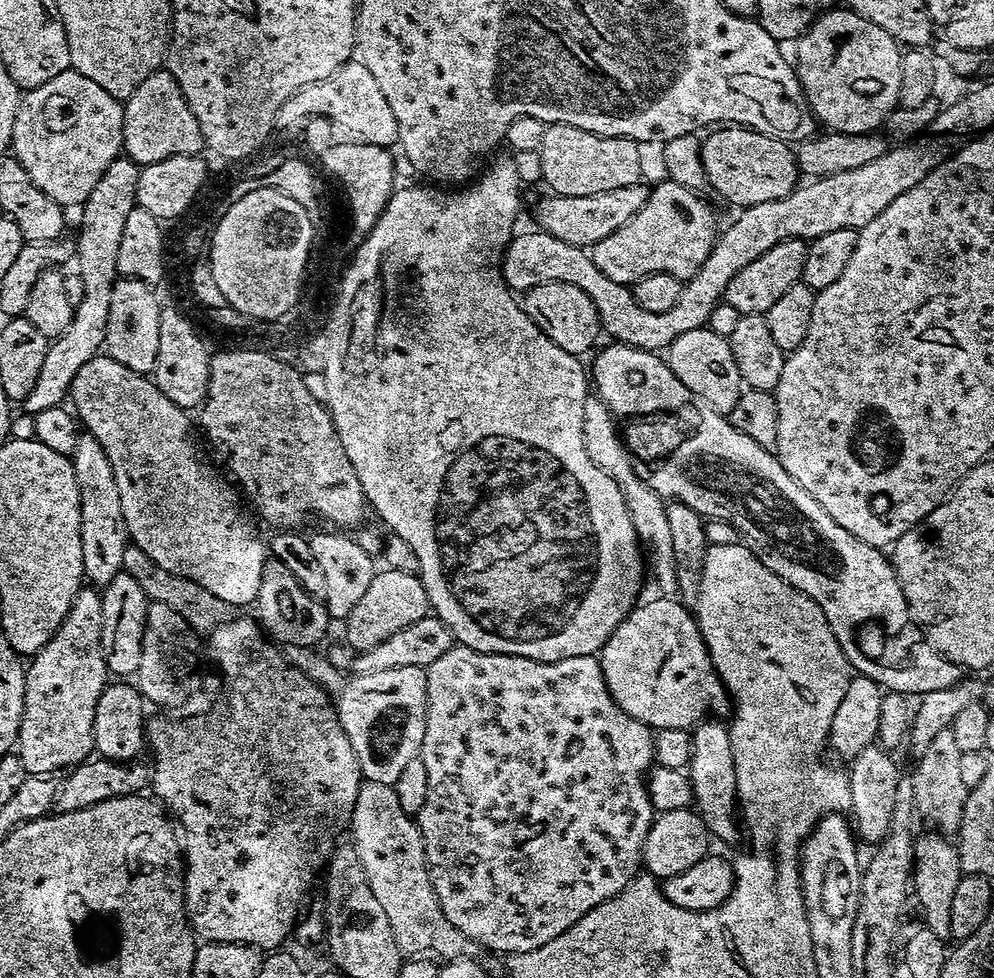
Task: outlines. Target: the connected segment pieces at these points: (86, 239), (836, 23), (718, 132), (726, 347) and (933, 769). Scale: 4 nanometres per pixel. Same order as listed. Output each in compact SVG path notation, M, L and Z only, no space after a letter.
M118 158L106 166L106 174L98 178L98 186L90 190L82 205L84 213L80 216L80 233L74 244L75 275L82 280L82 300L72 310L72 321L68 329L49 343L46 358L42 358L42 372L34 382L34 390L22 401L25 413L35 414L50 410L65 403L69 395L74 374L86 366L93 356L101 355L106 338L106 322L110 314L112 285L118 279L118 245L122 243L122 229L126 227L126 218L130 210L138 207L136 191L140 168L127 158Z
M833 6L821 11L808 25L808 31L795 41L794 67L800 85L808 95L808 104L817 121L833 132L863 132L879 129L899 105L902 86L902 48L882 26L874 26L847 6Z
M720 126L709 131L700 146L700 161L709 185L713 184L730 203L740 208L749 208L758 202L774 202L798 187L798 161L789 141L779 140L743 126Z
M707 326L698 330L686 330L686 334L676 338L668 347L666 359L670 370L680 379L682 386L702 398L702 402L725 414L737 411L742 400L742 381L732 345L725 337L714 334Z
M951 728L942 730L942 734L938 734L915 761L916 773L911 773L910 776L916 816L928 824L933 824L933 829L944 834L959 833L962 814L966 810L970 790L962 779L963 753L962 750L958 750L958 742L954 739Z

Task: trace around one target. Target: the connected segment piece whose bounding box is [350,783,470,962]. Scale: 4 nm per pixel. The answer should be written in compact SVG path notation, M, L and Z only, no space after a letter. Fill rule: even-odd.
M367 783L361 787L356 805L352 811L350 833L352 832L351 847L356 850L356 858L365 874L369 890L376 900L376 907L392 931L392 941L398 946L401 957L424 958L427 952L433 952L437 961L456 961L465 955L470 948L470 942L442 914L438 906L436 895L430 886L428 877L428 863L424 853L424 843L420 840L420 833L414 827L413 821L398 806L398 794L389 787L380 784Z

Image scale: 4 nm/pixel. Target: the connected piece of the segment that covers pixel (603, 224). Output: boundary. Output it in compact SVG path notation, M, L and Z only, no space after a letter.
M641 182L630 186L618 186L618 190L610 190L593 196L557 196L547 194L536 204L535 227L554 238L562 238L562 242L570 242L570 246L578 246L585 250L592 249L602 238L614 234L618 226L626 226L642 206L646 206L650 193L649 185Z

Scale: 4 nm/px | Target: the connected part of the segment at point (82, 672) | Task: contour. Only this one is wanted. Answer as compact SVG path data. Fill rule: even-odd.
M85 594L77 595L76 597L76 603L73 604L72 608L68 613L66 614L66 618L62 622L62 626L58 626L58 630L52 635L50 638L50 642L46 642L46 646L42 646L42 650L38 653L36 653L35 656L31 657L30 663L32 664L29 666L29 668L26 668L26 671L24 672L24 701L22 702L22 718L20 719L20 725L18 726L18 734L16 735L16 743L14 745L14 756L17 756L18 759L20 759L20 764L22 767L25 768L27 775L29 777L43 777L45 774L52 774L48 772L56 772L59 770L59 768L68 768L67 770L75 769L77 766L83 765L85 763L84 760L89 755L90 757L93 755L94 749L92 746L92 726L94 724L94 710L98 706L98 698L102 693L104 693L105 687L106 687L106 681L109 679L108 671L106 670L104 666L104 659L102 658L102 646L100 645L100 601L99 599L93 598L91 600L90 597L84 596Z

